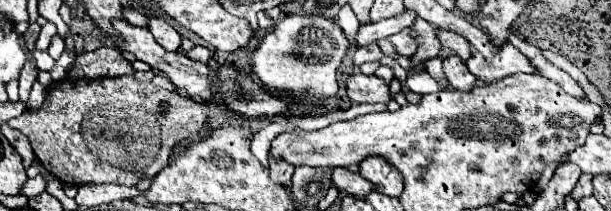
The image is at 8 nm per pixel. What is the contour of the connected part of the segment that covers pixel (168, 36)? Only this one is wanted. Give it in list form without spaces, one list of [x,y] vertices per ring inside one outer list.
[[[149,18],[149,30],[155,36],[157,44],[163,46],[165,50],[173,50],[175,52],[175,50],[181,48],[181,36],[167,22],[163,22],[159,18]]]

